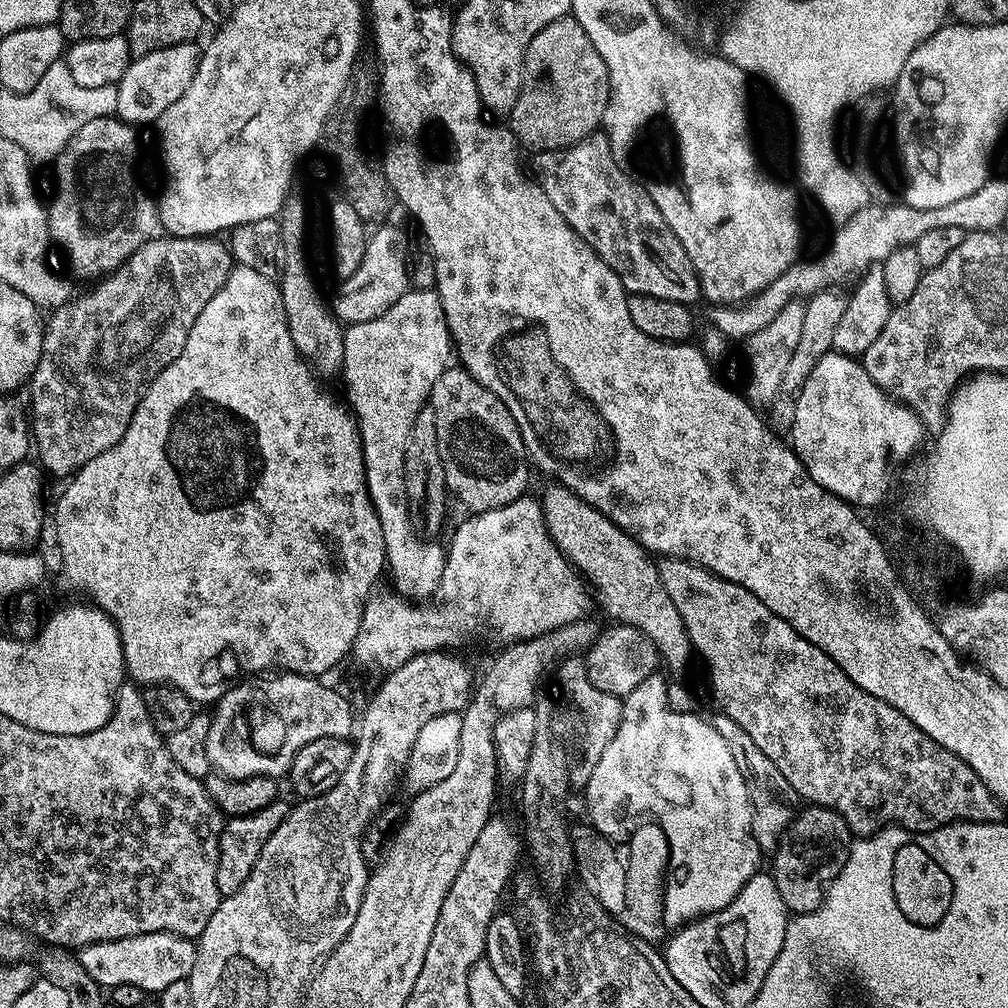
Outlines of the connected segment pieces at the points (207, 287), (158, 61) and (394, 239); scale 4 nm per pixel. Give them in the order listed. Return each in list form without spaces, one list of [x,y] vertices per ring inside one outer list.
[[[167,234],[161,235],[159,238],[154,240],[147,240],[144,245],[142,245],[136,253],[134,253],[127,262],[120,265],[119,268],[116,269],[115,272],[111,273],[107,278],[101,279],[99,281],[100,284],[97,286],[93,292],[88,292],[85,296],[77,295],[75,299],[71,302],[64,305],[64,307],[60,307],[55,309],[51,313],[52,316],[47,317],[46,323],[44,324],[44,341],[42,342],[42,354],[38,358],[38,366],[35,370],[33,370],[30,377],[30,389],[32,388],[32,412],[30,408],[30,436],[34,441],[34,452],[40,455],[40,460],[38,459],[38,464],[41,469],[45,473],[51,474],[53,472],[56,476],[64,476],[63,478],[71,477],[75,472],[77,472],[83,464],[86,462],[90,462],[90,458],[98,458],[98,454],[102,454],[106,450],[110,450],[110,446],[114,446],[117,444],[122,438],[122,434],[126,434],[126,426],[130,424],[130,418],[134,414],[134,410],[140,404],[140,399],[144,397],[145,392],[148,390],[148,385],[152,383],[152,379],[156,377],[164,369],[166,366],[170,366],[170,362],[174,362],[174,358],[178,358],[178,354],[182,354],[182,350],[186,346],[186,338],[190,334],[190,330],[194,326],[194,322],[198,318],[198,314],[202,314],[202,310],[206,306],[206,302],[210,302],[210,298],[214,298],[214,294],[218,294],[218,290],[223,286],[226,282],[226,278],[233,270],[234,267],[234,259],[232,253],[229,251],[229,245],[227,243],[222,242],[219,244],[219,239],[216,238],[205,238],[202,236],[170,236]]]
[[[189,42],[179,44],[170,48],[159,48],[158,50],[135,57],[129,63],[128,70],[119,84],[115,85],[118,94],[118,106],[115,115],[126,123],[133,126],[148,124],[159,121],[160,115],[172,104],[186,94],[196,69],[200,67],[201,49],[195,43]]]
[[[380,228],[368,236],[358,270],[339,285],[340,293],[330,300],[330,311],[341,325],[351,326],[378,318],[409,292],[410,253],[407,248],[408,236],[400,228]]]

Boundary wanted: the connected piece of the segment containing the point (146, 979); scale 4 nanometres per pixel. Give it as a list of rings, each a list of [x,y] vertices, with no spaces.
[[[147,932],[130,938],[118,938],[110,942],[85,944],[79,949],[78,959],[82,970],[94,978],[101,989],[114,986],[138,986],[146,994],[158,994],[166,986],[179,980],[187,980],[196,961],[195,939],[176,936],[173,932]]]

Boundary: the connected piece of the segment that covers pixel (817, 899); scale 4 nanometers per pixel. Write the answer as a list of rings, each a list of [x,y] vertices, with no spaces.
[[[808,806],[805,809],[801,816],[797,815],[783,830],[775,845],[776,857],[770,867],[778,894],[782,894],[783,904],[795,915],[816,912],[834,878],[838,878],[854,839],[853,833],[848,831],[848,824],[838,813],[819,806]]]

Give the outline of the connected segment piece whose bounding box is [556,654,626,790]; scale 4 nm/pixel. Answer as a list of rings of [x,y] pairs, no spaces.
[[[572,654],[565,657],[559,664],[560,668],[556,672],[556,684],[560,692],[559,701],[566,702],[567,709],[574,713],[577,719],[577,739],[576,746],[580,754],[580,760],[576,759],[568,767],[568,778],[571,787],[576,790],[582,790],[586,787],[592,770],[597,766],[598,761],[602,758],[602,753],[606,746],[614,738],[617,728],[621,724],[625,715],[625,707],[621,697],[606,694],[605,691],[598,690],[589,681],[588,668],[585,659],[578,654]]]

